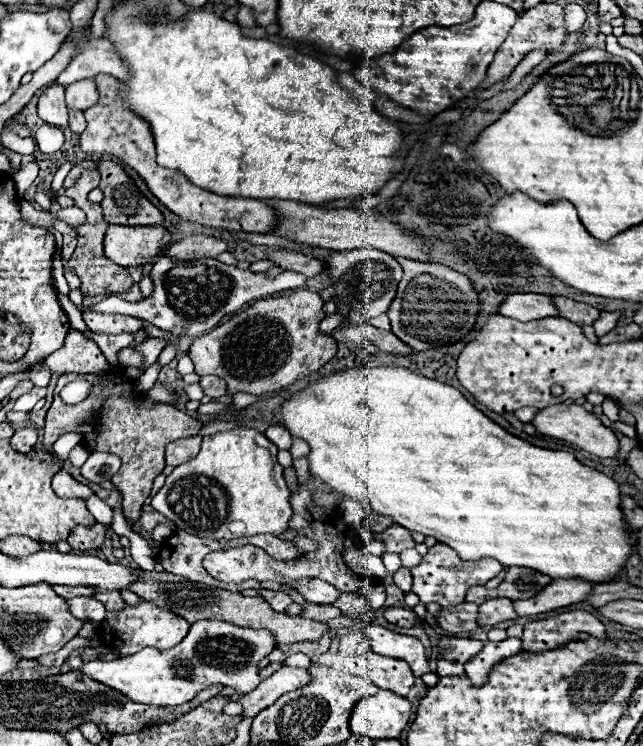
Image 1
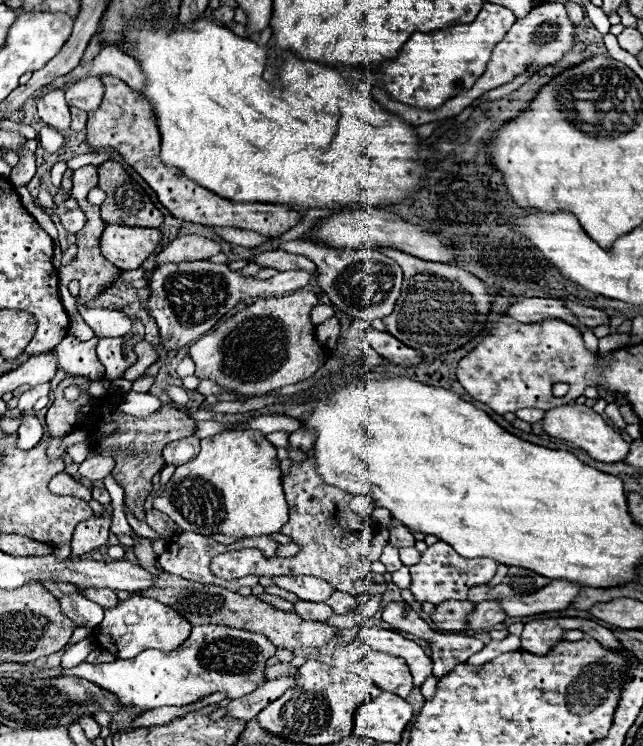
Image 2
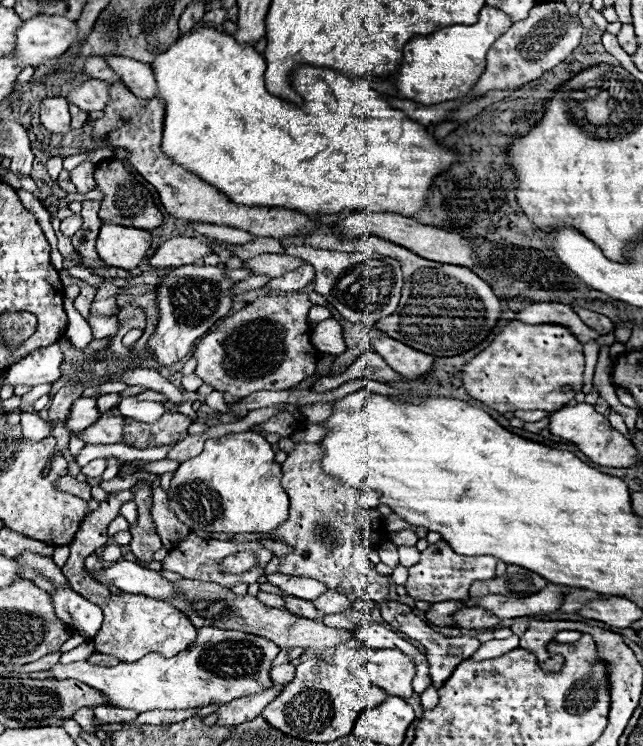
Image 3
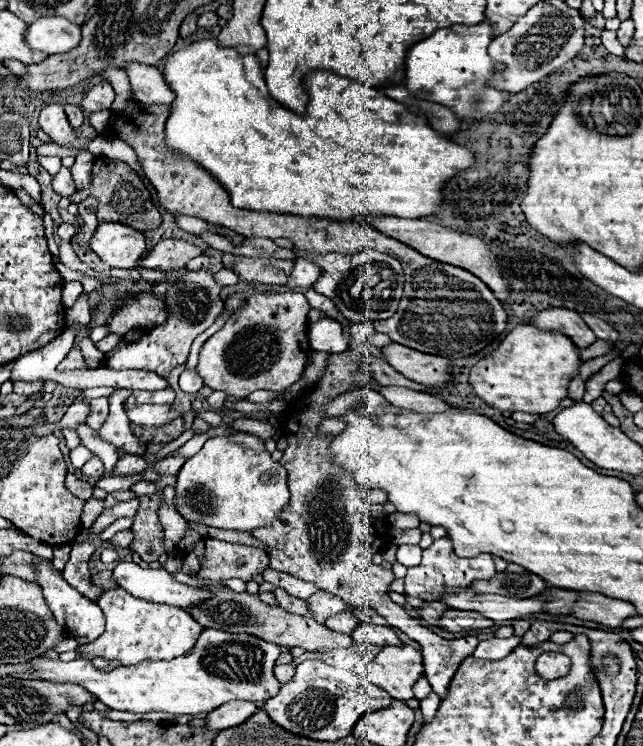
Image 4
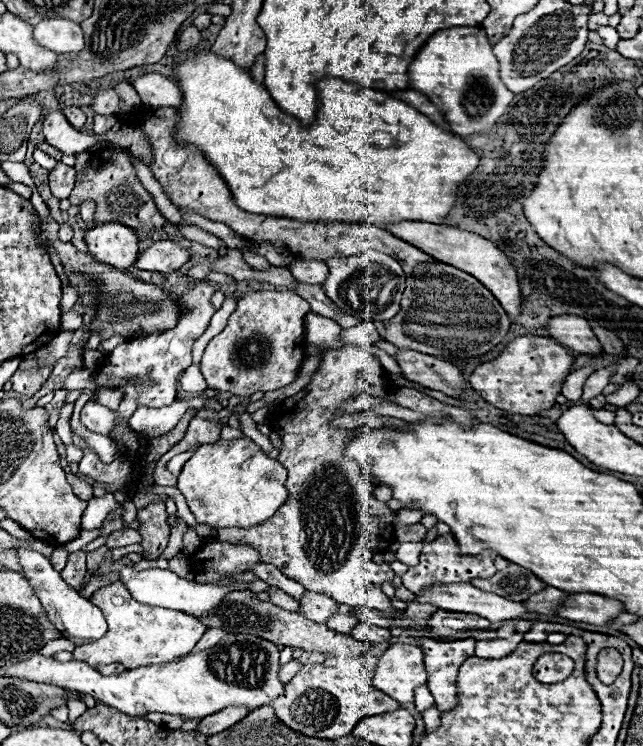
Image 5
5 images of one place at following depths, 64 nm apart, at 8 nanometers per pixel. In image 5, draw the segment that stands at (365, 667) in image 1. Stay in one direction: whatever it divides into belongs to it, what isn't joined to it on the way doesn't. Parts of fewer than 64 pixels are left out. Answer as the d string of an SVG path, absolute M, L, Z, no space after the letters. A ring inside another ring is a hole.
M392 644L376 664L374 686L396 702L414 702L414 688L426 684L422 648L414 644Z

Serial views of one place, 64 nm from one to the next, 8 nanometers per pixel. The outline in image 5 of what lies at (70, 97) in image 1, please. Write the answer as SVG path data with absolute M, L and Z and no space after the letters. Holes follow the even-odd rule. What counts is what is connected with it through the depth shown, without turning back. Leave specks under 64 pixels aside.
M100 90L94 94L90 108L96 114L106 114L106 116L108 114L120 114L120 100L118 100L114 90Z

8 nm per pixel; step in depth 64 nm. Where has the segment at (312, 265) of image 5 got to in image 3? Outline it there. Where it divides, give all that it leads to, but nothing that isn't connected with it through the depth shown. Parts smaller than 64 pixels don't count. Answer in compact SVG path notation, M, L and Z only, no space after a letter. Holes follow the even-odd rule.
M306 264L306 266L300 266L300 268L292 270L292 272L286 272L280 278L272 278L264 288L280 290L280 292L294 292L294 290L304 288L312 280L314 280L314 268L310 264Z

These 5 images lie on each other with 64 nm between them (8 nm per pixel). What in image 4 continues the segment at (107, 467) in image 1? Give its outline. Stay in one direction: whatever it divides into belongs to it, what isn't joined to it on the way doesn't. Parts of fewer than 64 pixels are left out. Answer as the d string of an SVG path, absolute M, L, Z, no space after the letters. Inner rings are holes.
M100 458L88 460L88 462L82 466L82 472L84 472L86 476L98 476L98 478L105 477L104 464L102 464Z

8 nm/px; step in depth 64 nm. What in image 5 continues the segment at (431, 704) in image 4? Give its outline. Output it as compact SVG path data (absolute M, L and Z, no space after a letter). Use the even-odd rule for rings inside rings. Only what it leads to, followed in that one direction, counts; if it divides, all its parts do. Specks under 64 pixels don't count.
M432 704L430 708L426 708L426 712L422 714L422 718L424 718L424 724L426 724L426 728L428 728L428 730L434 730L434 728L438 728L438 724L440 724L438 706L436 706L436 704Z

